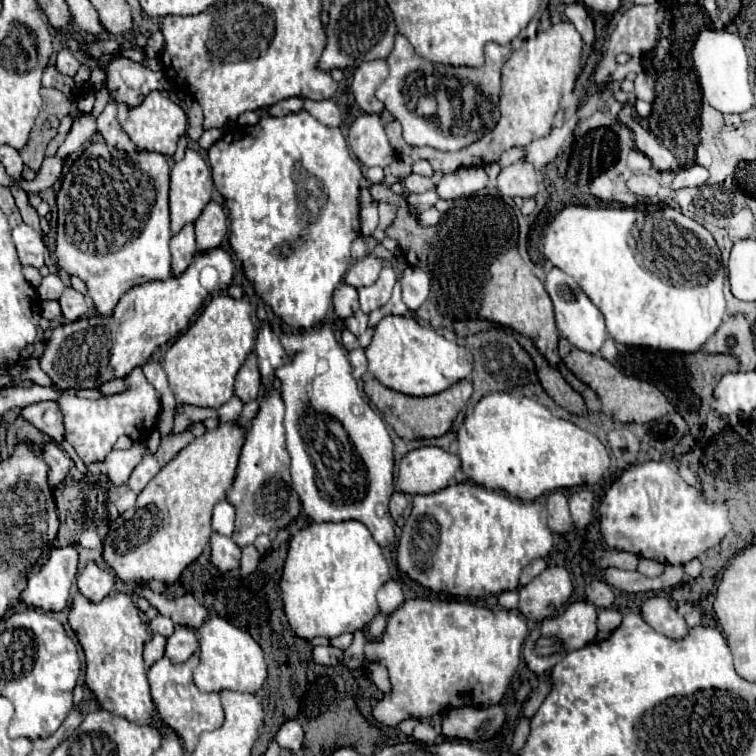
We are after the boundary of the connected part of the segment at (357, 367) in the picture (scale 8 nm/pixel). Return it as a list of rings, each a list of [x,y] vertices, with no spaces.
[[[356,349],[350,355],[350,363],[352,363],[352,377],[360,379],[366,373],[366,355],[362,349]]]

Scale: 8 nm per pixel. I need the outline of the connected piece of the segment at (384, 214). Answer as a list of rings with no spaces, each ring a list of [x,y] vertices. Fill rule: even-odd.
[[[378,203],[378,209],[380,209],[380,229],[386,229],[392,221],[394,221],[394,207],[388,205],[388,203]]]

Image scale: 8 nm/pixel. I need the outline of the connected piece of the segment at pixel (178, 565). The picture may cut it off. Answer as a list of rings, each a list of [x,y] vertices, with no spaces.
[[[220,421],[214,431],[196,437],[158,471],[138,495],[136,505],[110,525],[104,543],[104,559],[114,575],[130,585],[146,583],[148,579],[170,585],[182,575],[210,541],[212,509],[216,501],[226,499],[232,487],[244,437],[246,429],[238,423]]]

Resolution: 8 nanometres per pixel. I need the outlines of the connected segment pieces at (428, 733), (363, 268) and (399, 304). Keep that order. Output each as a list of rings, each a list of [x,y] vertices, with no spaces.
[[[420,721],[416,727],[414,727],[414,739],[418,739],[418,741],[422,741],[422,743],[434,743],[436,741],[436,731],[434,731],[434,727],[432,727],[432,723],[430,721]]]
[[[366,255],[364,259],[358,259],[350,265],[350,269],[344,275],[344,281],[356,289],[368,287],[368,285],[376,283],[380,269],[382,269],[382,259],[378,259],[374,255]]]
[[[400,281],[396,283],[390,301],[388,301],[380,311],[382,311],[384,315],[406,315],[406,313],[408,313],[408,307],[404,305],[404,301],[402,301],[402,297],[400,297]]]

